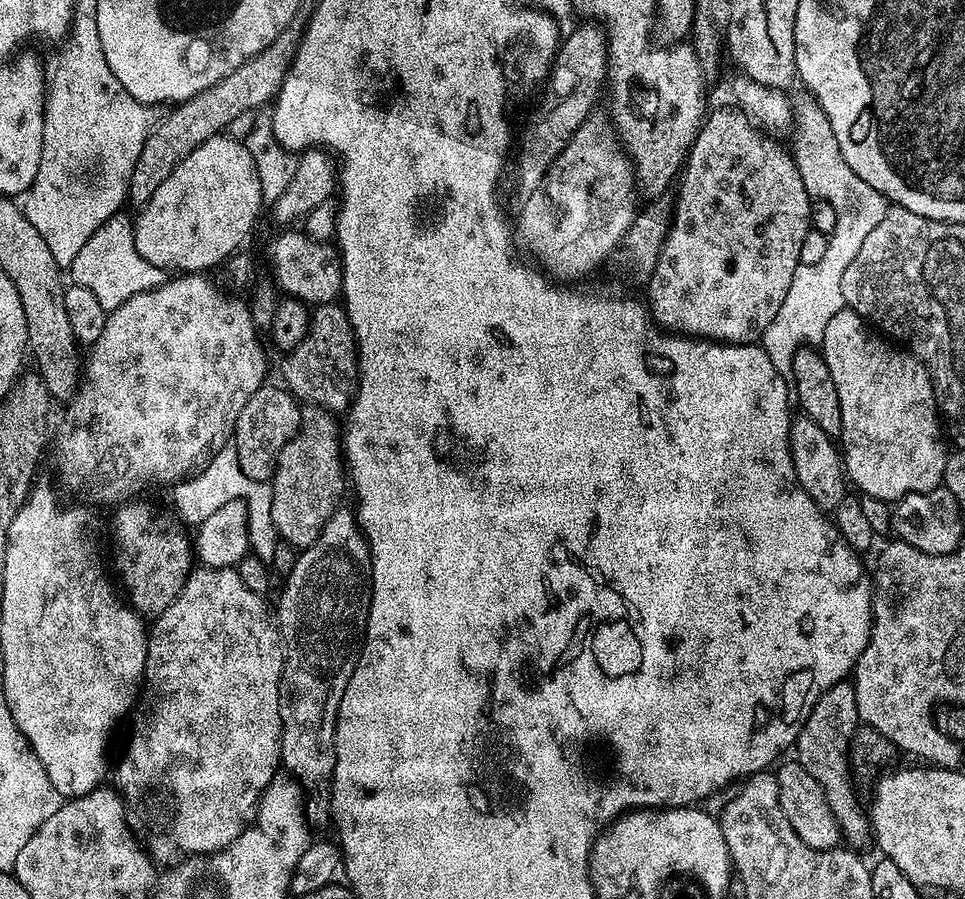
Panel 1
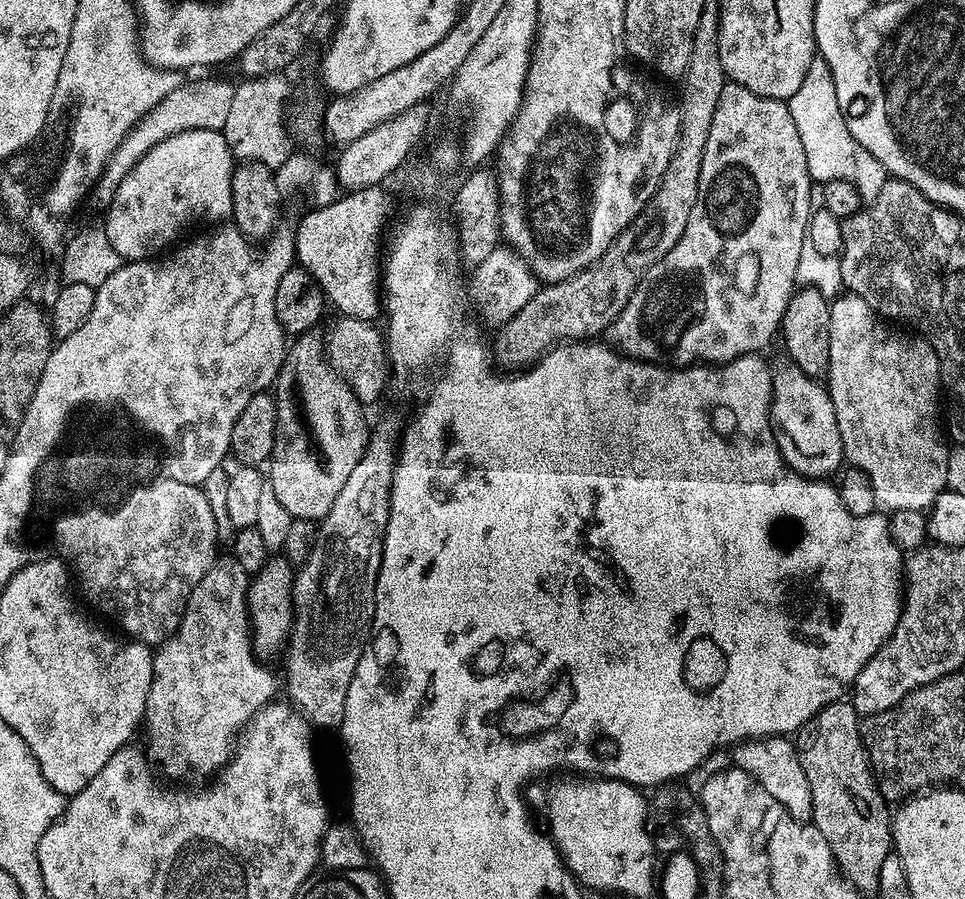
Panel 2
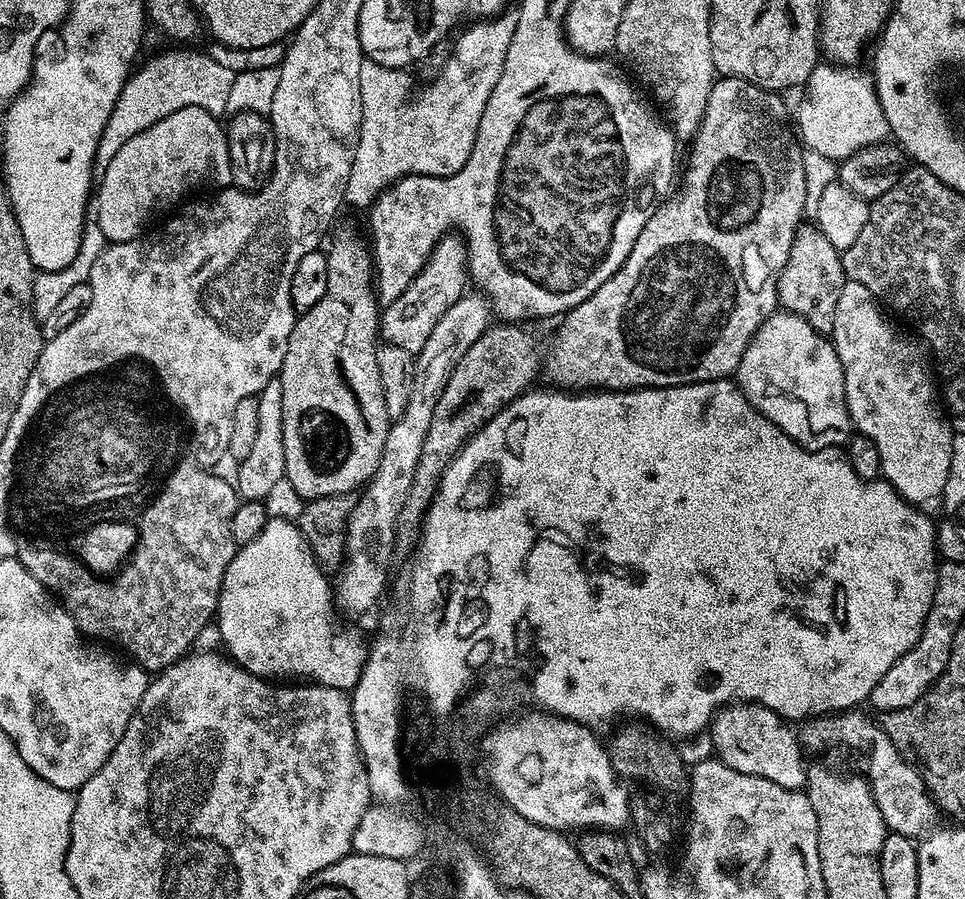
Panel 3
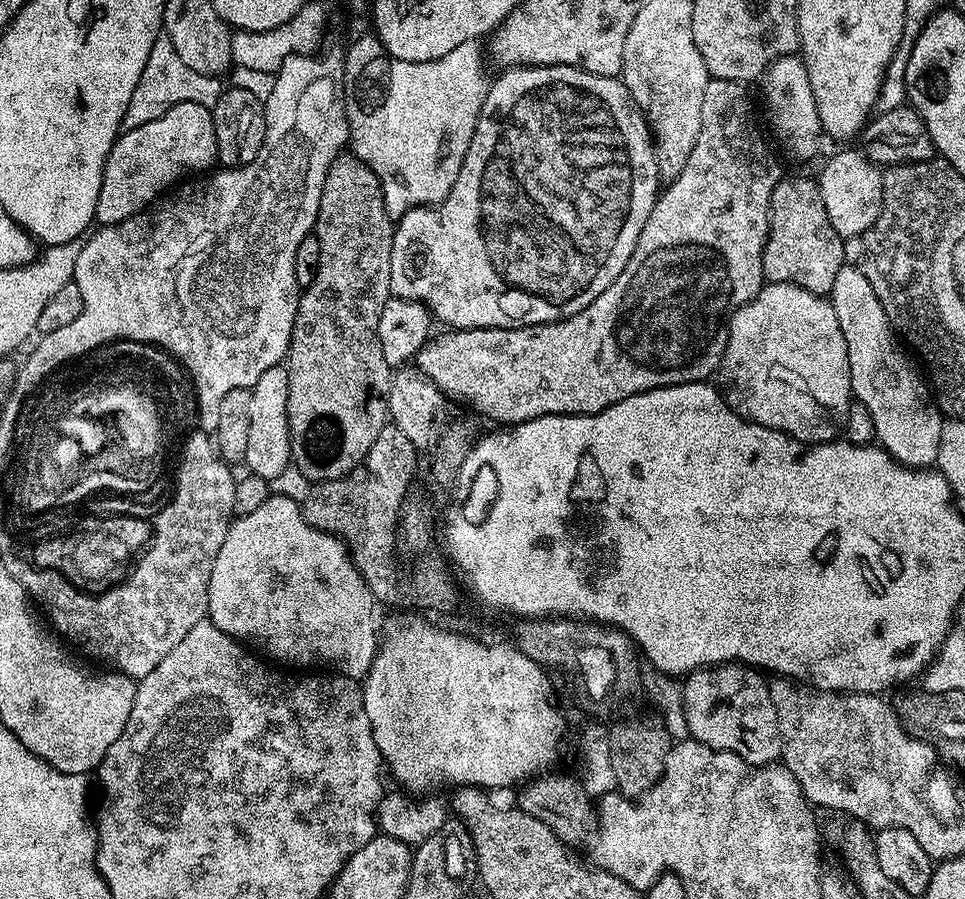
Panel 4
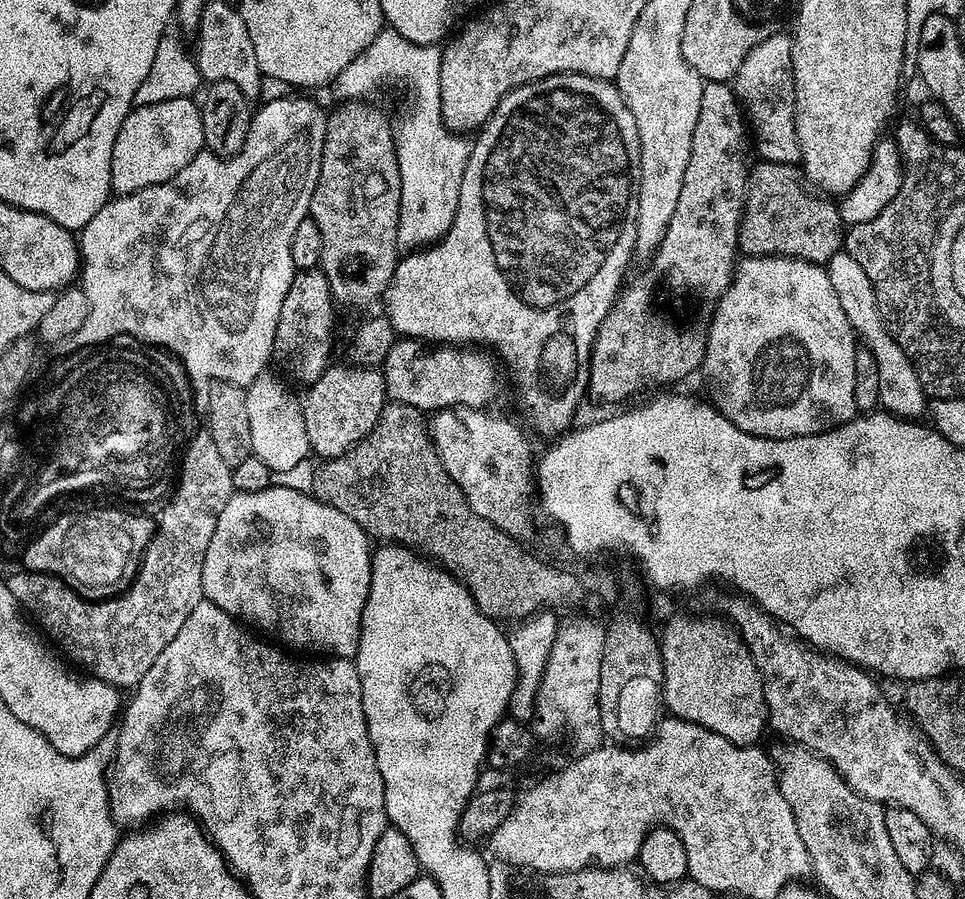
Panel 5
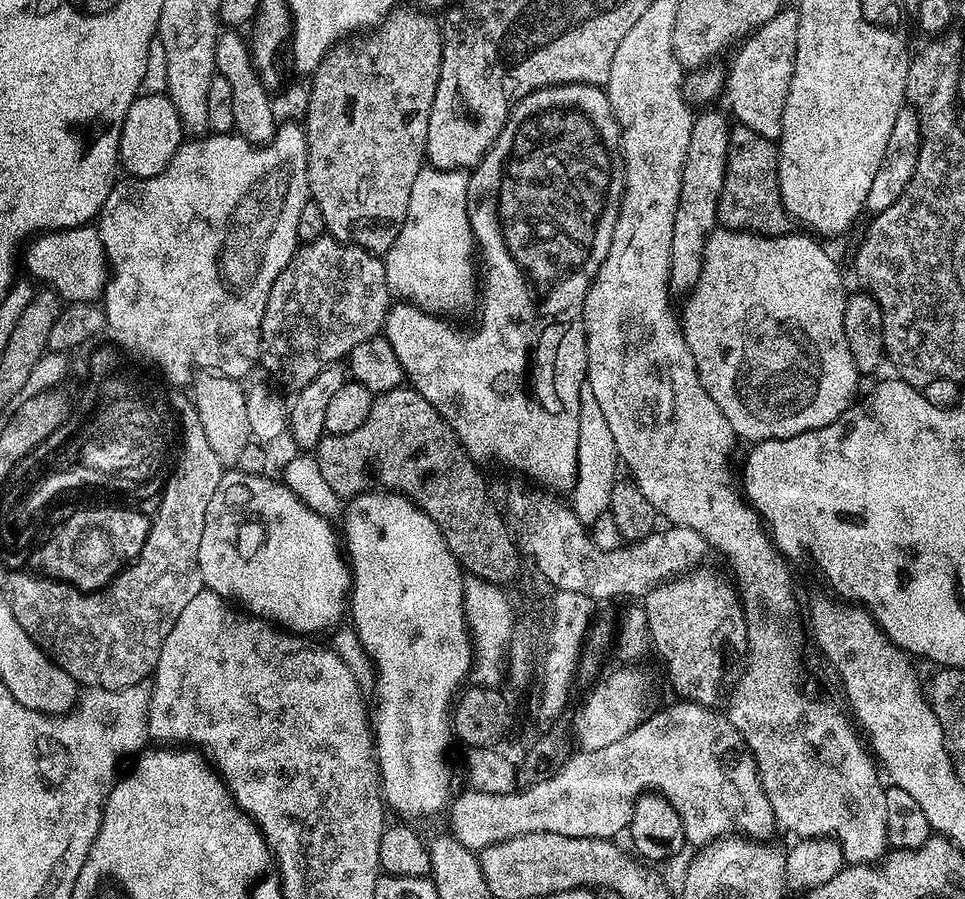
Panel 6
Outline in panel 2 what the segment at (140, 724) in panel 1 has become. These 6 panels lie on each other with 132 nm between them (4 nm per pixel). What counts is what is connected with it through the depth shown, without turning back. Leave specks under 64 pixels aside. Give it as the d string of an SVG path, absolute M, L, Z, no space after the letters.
M231 558L217 559L216 563L209 568L208 572L198 582L198 586L193 590L192 596L184 610L184 616L180 619L180 624L176 628L176 633L169 636L163 644L155 649L152 658L152 681L150 682L150 694L146 698L146 710L142 721L143 731L148 731L147 755L151 763L158 766L159 771L165 772L168 776L208 776L212 778L219 773L220 769L232 759L232 753L238 744L238 737L248 727L248 723L262 710L267 704L273 703L276 692L276 680L272 677L272 672L267 668L265 661L261 659L255 648L252 646L252 625L248 615L248 589L250 587L249 573L238 566L238 562Z

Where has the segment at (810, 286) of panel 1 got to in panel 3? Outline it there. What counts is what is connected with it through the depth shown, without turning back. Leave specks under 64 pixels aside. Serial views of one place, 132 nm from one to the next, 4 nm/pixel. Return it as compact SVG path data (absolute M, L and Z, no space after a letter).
M831 62L817 63L808 83L803 85L804 97L800 105L794 108L794 128L803 147L837 162L864 147L885 143L890 136L886 114L876 96L875 83L868 78L863 80L860 76L851 76L848 72L851 71L847 67Z

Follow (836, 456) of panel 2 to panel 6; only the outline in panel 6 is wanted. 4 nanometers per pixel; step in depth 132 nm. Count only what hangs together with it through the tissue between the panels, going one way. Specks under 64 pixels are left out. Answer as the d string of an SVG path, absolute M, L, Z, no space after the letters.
M717 227L704 241L704 257L696 286L687 293L688 301L684 304L684 316L682 312L684 337L690 346L690 354L694 354L694 366L698 370L702 386L706 394L714 398L714 406L722 410L726 422L734 426L736 435L741 441L785 440L821 428L838 419L858 396L856 383L862 380L862 376L856 371L850 358L850 346L846 346L846 330L842 326L846 291L844 292L844 280L840 277L840 268L836 265L835 258L820 245L823 243L815 235L796 235L762 236L758 232L737 232L735 228Z

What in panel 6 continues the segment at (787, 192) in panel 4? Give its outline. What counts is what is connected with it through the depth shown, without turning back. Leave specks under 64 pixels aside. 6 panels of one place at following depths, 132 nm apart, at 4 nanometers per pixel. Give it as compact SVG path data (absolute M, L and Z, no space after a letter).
M741 124L731 129L724 185L716 211L717 221L723 227L735 228L737 232L758 232L762 236L787 236L793 231L794 221L784 208L780 193L779 161L780 154L773 141Z

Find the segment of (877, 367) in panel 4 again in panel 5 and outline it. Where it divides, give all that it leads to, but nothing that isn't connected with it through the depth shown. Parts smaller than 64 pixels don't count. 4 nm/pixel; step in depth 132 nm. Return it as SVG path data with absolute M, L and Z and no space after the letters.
M843 250L836 252L834 258L828 260L826 267L830 286L834 286L834 294L838 294L838 303L842 305L853 332L859 343L870 350L878 366L879 407L901 418L923 417L920 415L923 412L925 415L926 412L926 393L916 373L916 365L886 330L878 310L874 286L870 278L866 278L866 270L862 270L862 266L858 266L858 262L854 262L854 258L850 258L850 254Z

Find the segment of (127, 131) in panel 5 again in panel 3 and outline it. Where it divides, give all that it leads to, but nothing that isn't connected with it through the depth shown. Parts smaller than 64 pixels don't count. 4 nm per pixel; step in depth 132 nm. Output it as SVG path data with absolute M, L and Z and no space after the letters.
M186 106L185 109L175 110L174 114L169 114L148 129L142 130L122 146L122 150L119 150L110 164L102 170L94 192L94 223L102 230L105 241L117 244L136 240L145 235L147 228L144 227L159 212L167 213L175 209L181 202L196 194L191 192L196 192L199 188L219 190L232 184L226 128L219 122L215 115L199 109L198 106Z

